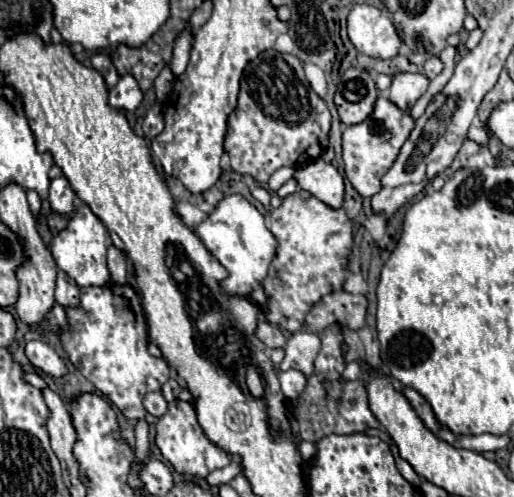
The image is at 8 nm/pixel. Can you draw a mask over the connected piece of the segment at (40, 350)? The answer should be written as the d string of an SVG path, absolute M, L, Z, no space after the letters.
M32 340L32 342L28 342L28 344L26 344L26 356L28 356L28 360L30 360L36 368L40 368L42 372L46 372L46 374L50 374L50 376L54 376L54 378L66 374L66 364L64 364L64 360L58 356L58 352L56 352L50 344L46 344L46 342L42 342L42 340Z

